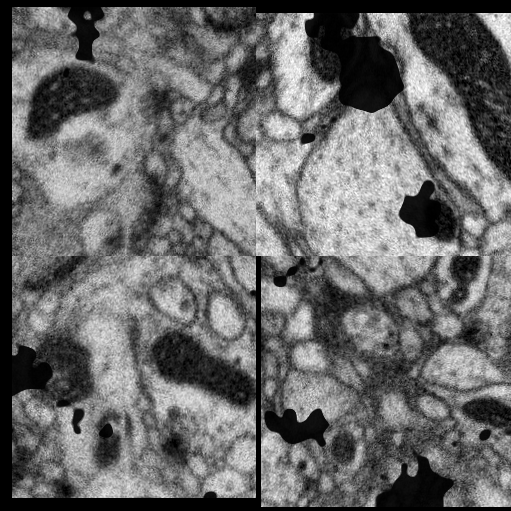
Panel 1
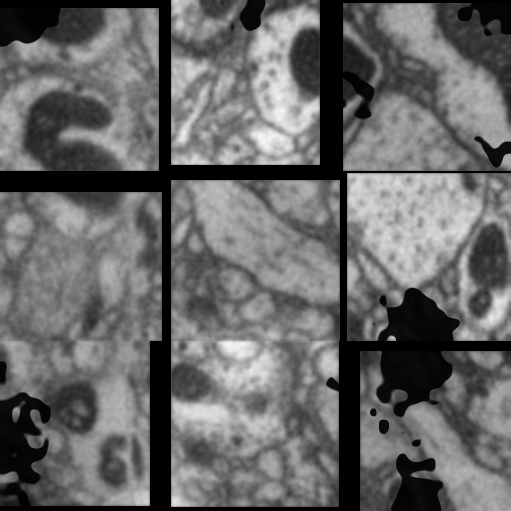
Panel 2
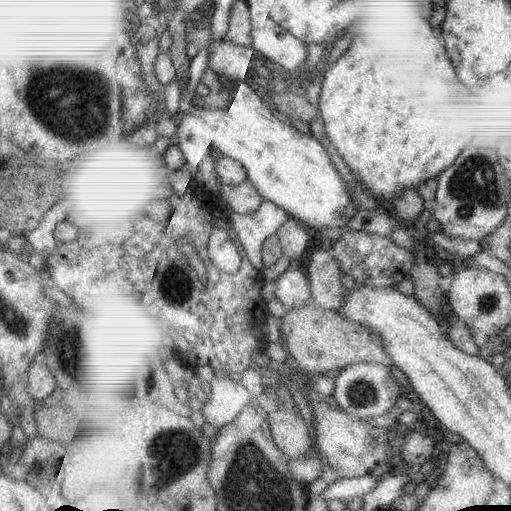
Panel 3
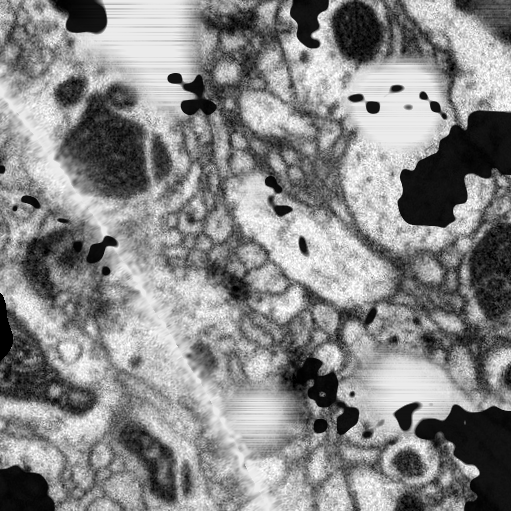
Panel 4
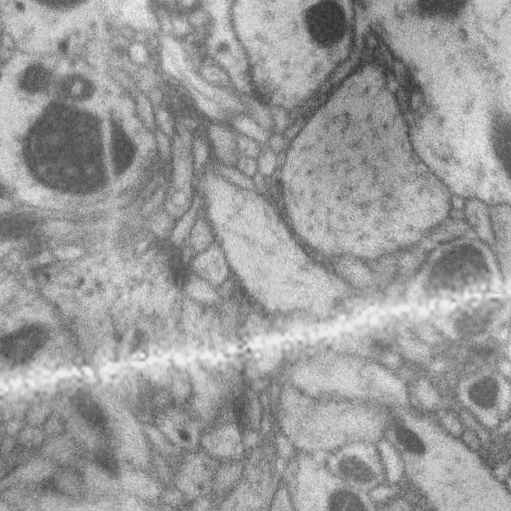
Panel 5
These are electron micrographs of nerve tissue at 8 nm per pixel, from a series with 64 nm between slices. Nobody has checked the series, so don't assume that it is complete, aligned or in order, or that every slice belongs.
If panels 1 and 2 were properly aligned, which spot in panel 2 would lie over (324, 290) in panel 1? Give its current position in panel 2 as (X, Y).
(364, 304)

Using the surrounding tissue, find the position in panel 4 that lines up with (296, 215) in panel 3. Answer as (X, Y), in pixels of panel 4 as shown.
(324, 294)

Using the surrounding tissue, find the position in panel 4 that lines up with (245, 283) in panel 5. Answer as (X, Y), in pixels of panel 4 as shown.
(314, 287)

